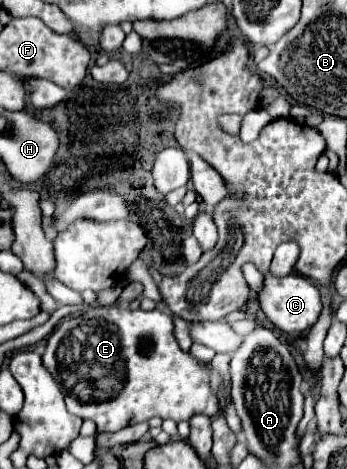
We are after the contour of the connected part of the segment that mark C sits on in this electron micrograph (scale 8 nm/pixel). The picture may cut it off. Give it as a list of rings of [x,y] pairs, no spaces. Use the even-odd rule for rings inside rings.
[[[295,272],[283,276],[283,278],[265,274],[265,288],[259,296],[259,304],[261,304],[261,310],[267,314],[267,318],[283,332],[309,330],[319,320],[319,314],[323,310],[319,288],[311,280],[307,280],[305,276],[299,276]]]

